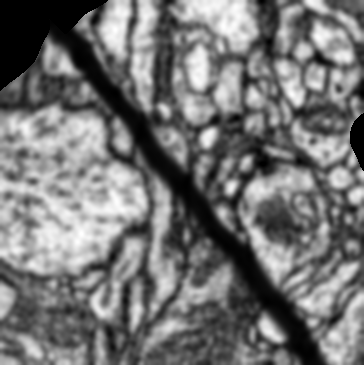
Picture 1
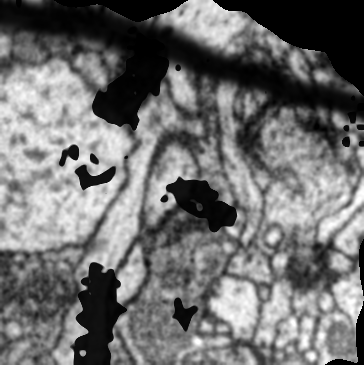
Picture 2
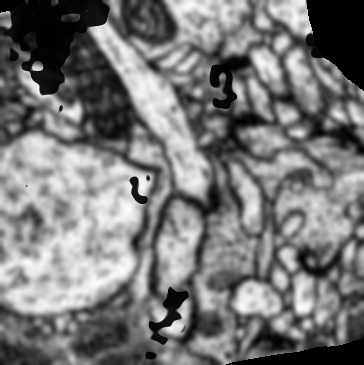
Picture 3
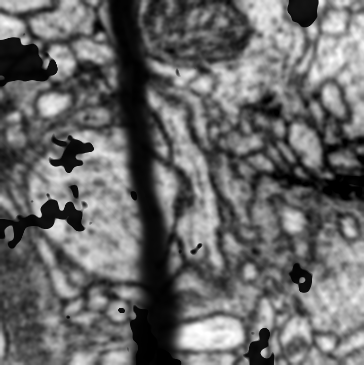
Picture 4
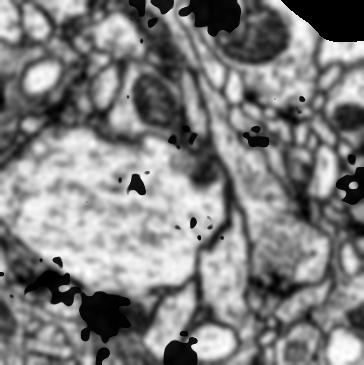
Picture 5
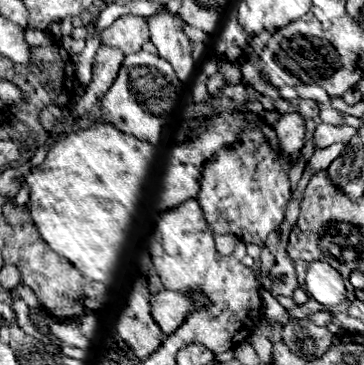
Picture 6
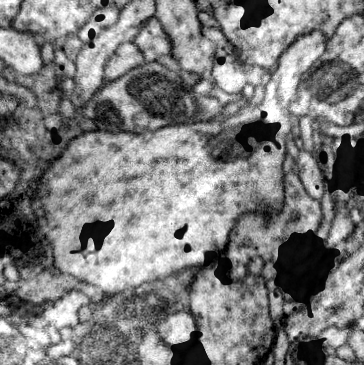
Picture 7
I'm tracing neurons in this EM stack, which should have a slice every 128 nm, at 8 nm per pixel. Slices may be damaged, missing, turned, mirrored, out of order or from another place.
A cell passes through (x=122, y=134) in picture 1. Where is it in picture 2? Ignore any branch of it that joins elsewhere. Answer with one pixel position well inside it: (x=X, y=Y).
(x=91, y=64)

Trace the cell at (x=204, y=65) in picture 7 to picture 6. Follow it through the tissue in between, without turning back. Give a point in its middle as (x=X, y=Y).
(x=166, y=33)

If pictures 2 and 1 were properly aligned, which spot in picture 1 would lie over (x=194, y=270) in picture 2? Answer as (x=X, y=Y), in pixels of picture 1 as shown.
(x=233, y=296)

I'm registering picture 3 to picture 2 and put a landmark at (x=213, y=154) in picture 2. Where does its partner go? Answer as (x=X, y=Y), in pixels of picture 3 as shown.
(x=206, y=163)

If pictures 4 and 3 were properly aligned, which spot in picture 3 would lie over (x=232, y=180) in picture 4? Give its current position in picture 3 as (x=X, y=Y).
(x=228, y=146)

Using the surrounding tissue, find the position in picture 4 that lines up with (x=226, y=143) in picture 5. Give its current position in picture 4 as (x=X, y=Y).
(x=190, y=137)

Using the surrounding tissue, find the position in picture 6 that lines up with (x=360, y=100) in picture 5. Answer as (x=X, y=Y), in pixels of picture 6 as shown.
(x=314, y=41)

